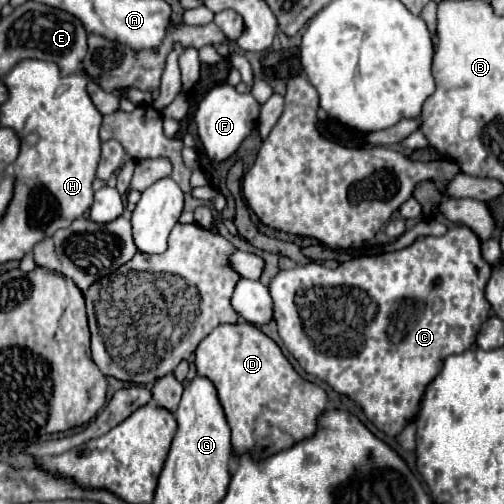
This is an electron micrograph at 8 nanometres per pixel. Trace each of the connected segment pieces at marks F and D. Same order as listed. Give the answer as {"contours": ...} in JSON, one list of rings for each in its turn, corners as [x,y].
{"contours":[[[[227,82],[211,88],[195,112],[199,140],[205,148],[205,154],[217,162],[227,160],[249,136],[249,132],[257,126],[257,118],[259,118],[259,104],[251,94],[239,94],[235,86]]],[[[245,320],[239,324],[221,324],[205,336],[195,350],[195,368],[199,376],[215,384],[231,428],[233,452],[251,454],[257,460],[315,436],[319,418],[329,404],[327,392],[301,378],[281,348]]]]}

